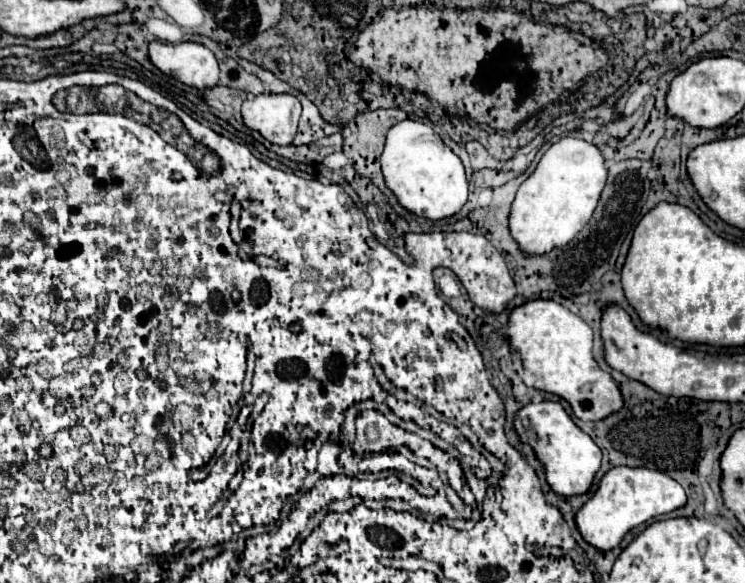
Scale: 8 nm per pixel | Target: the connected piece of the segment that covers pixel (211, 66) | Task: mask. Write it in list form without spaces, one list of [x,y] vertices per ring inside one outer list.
[[[149,43],[151,63],[177,81],[207,89],[219,83],[219,63],[211,49],[201,43]]]

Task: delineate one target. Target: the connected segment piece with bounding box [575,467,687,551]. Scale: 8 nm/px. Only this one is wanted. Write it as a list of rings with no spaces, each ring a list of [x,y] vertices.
[[[613,467],[609,469],[601,481],[593,497],[577,511],[575,525],[581,537],[599,551],[609,551],[619,545],[625,533],[647,519],[657,515],[675,511],[687,503],[687,495],[683,487],[667,477],[665,473],[643,469],[643,467]]]

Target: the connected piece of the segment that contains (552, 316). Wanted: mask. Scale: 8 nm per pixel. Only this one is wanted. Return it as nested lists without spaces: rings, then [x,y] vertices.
[[[533,299],[513,307],[507,321],[507,339],[511,357],[521,361],[519,375],[523,383],[563,397],[571,405],[575,417],[599,421],[607,417],[607,413],[619,409],[621,393],[617,383],[593,361],[591,327],[567,307],[545,299]]]

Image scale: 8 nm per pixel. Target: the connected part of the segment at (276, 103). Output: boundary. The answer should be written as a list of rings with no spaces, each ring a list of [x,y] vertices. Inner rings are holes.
[[[247,95],[241,107],[243,123],[275,145],[289,145],[297,133],[301,103],[295,95]]]

